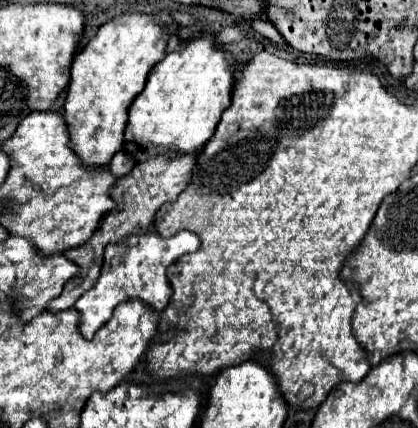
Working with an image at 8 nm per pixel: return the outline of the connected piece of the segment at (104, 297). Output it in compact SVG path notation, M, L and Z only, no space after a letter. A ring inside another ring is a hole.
M150 231L146 235L132 235L120 243L108 245L96 285L74 303L74 309L80 313L78 331L86 339L92 339L94 333L112 317L114 307L130 299L138 299L156 311L164 311L172 295L172 287L166 279L166 269L178 257L186 253L194 253L198 247L200 247L200 239L190 231L180 231L168 239L162 239L154 231Z

